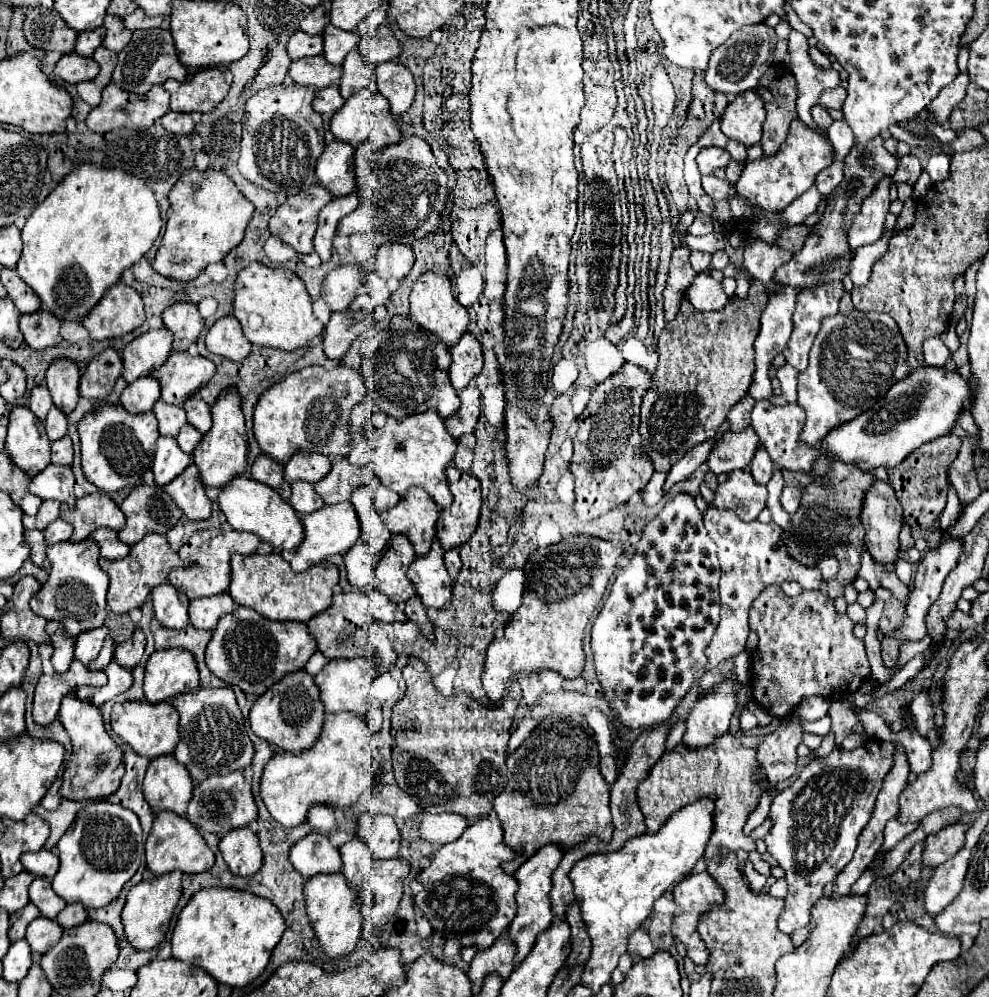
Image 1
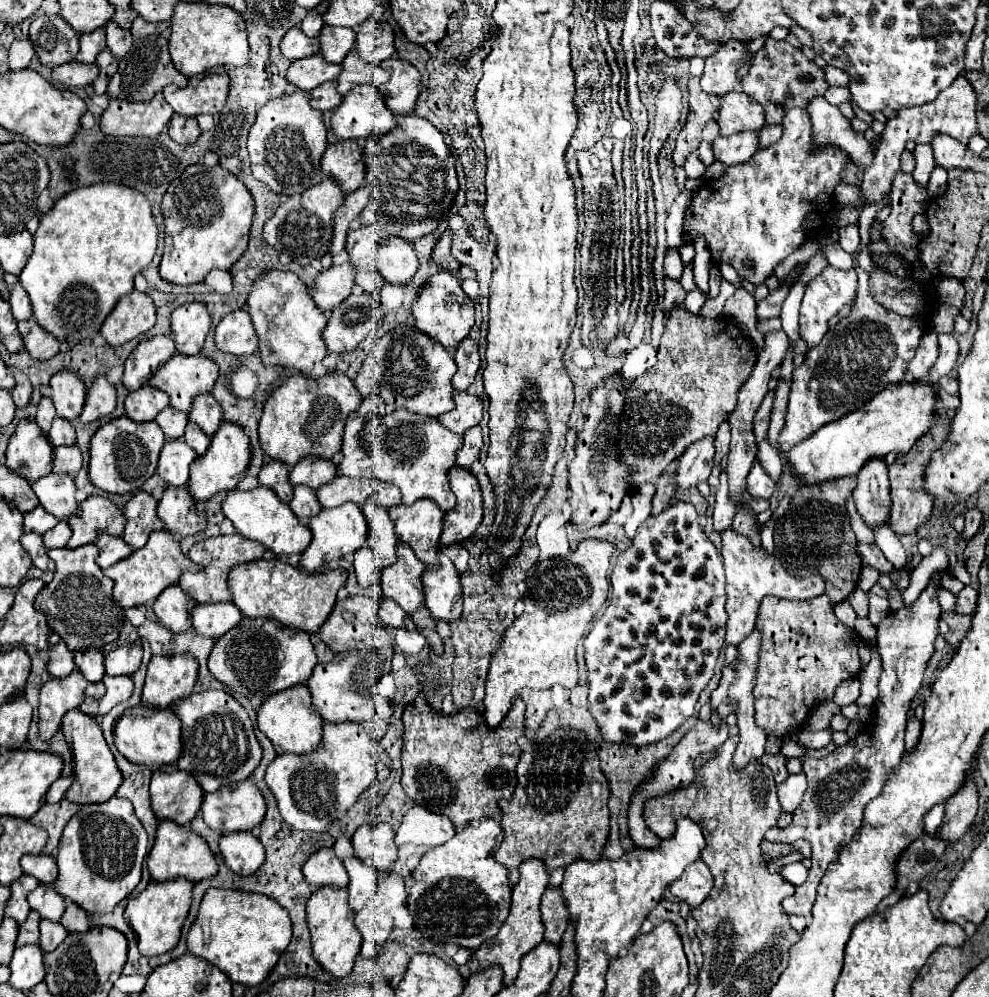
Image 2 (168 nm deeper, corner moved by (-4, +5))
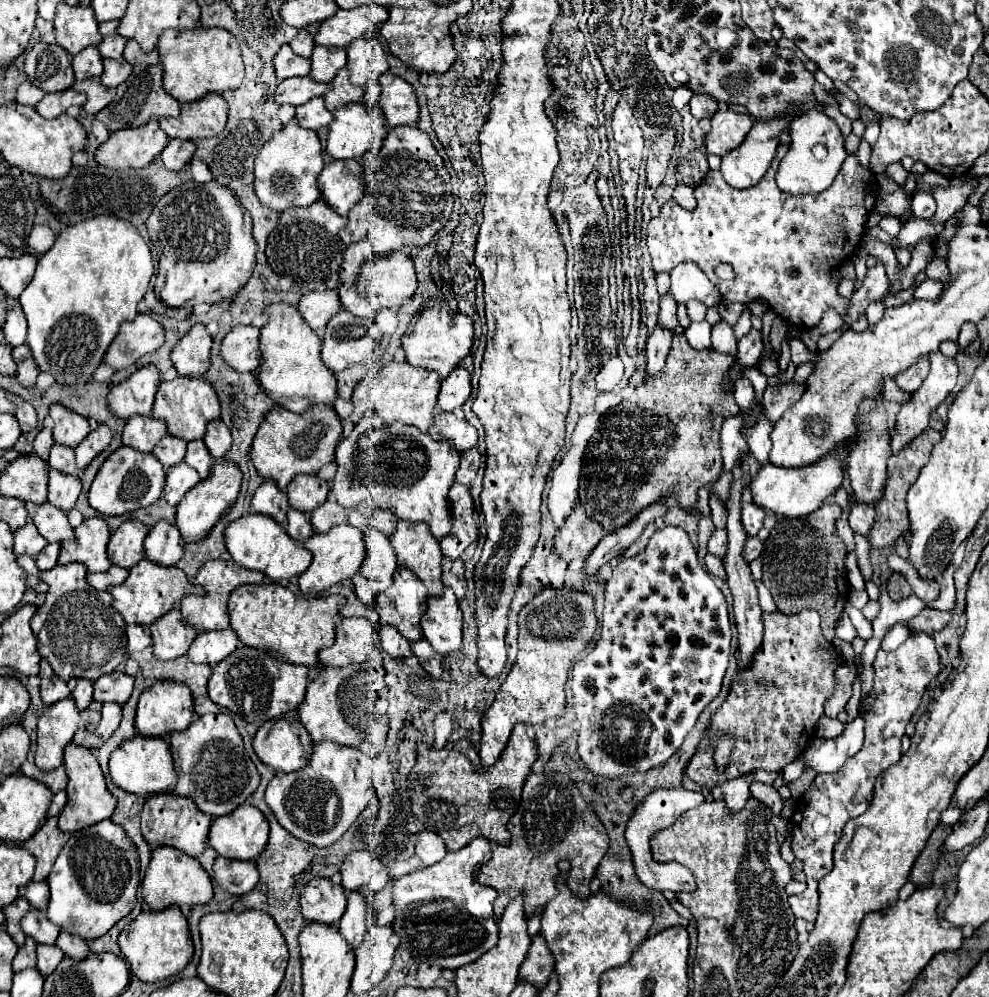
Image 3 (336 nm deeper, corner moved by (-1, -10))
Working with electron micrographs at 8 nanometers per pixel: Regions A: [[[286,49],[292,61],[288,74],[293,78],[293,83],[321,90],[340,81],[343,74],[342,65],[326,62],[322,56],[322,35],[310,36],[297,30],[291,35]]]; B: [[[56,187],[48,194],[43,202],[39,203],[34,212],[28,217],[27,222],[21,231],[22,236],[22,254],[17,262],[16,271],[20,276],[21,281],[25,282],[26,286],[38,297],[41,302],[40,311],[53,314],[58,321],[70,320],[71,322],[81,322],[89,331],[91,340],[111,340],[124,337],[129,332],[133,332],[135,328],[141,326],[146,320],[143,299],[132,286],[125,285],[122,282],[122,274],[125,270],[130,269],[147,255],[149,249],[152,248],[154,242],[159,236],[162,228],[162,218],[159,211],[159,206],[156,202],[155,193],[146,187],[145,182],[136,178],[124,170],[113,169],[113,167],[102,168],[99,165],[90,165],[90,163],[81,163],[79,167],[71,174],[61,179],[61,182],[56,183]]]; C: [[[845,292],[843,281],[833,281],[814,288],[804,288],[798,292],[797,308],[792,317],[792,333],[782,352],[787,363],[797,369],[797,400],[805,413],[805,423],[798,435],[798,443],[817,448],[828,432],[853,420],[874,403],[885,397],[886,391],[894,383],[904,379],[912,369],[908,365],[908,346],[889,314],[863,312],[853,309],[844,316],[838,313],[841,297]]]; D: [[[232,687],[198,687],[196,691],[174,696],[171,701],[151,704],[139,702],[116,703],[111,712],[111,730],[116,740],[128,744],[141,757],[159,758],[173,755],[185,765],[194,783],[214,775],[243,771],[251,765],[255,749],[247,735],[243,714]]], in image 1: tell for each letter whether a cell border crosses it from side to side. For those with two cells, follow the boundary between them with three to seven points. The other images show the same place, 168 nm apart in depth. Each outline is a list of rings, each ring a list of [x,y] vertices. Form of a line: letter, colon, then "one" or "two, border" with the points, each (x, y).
A: two, border (321, 54), (308, 55), (292, 61)
B: two, border (121, 281), (113, 285), (103, 295), (92, 307), (82, 323)
C: two, border (837, 314), (827, 316), (821, 322), (809, 350), (807, 365), (804, 370), (798, 373)
D: two, border (170, 701), (179, 716), (177, 729), (179, 740), (173, 754)

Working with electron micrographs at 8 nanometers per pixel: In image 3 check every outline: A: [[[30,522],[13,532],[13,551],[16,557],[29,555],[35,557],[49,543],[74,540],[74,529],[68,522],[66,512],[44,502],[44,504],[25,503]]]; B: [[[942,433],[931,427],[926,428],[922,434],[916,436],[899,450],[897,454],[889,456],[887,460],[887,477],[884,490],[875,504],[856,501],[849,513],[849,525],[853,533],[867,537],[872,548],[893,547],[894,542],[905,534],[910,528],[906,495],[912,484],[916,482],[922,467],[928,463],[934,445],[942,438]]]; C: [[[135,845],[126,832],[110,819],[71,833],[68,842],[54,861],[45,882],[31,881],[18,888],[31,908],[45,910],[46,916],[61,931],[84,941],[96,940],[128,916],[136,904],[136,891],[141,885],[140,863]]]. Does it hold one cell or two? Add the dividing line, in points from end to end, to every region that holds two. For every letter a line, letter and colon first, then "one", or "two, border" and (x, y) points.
A: two, border (30, 522), (38, 532), (48, 543)
B: two, border (875, 504), (874, 519), (867, 537)
C: two, border (45, 882), (49, 888), (49, 899), (46, 909)

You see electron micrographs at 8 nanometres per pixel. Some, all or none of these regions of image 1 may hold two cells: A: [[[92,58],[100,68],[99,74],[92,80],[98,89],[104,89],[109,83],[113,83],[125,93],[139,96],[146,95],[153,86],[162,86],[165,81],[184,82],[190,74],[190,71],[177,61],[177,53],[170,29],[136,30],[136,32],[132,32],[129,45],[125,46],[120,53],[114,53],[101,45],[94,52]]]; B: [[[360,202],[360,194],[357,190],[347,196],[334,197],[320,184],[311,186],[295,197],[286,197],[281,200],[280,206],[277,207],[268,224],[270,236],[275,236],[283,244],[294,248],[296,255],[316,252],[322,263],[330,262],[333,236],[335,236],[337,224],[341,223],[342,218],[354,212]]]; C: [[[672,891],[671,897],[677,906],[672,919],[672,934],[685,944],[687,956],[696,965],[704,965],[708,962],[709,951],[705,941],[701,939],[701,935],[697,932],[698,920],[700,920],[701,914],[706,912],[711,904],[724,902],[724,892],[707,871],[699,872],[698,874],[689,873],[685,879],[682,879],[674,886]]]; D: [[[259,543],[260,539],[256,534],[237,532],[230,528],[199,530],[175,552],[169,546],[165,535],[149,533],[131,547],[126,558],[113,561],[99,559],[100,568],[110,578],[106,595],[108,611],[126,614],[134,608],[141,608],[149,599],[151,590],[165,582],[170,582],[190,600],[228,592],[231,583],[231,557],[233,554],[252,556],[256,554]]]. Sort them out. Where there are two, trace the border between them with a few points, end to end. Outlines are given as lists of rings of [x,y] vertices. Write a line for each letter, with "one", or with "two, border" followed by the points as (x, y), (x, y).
A: two, border (118, 53), (117, 61), (110, 77), (111, 82)
B: two, border (334, 197), (319, 211), (317, 227), (312, 238), (314, 251)
C: one
D: two, border (178, 552), (178, 555), (189, 564), (174, 568), (168, 574), (168, 581)

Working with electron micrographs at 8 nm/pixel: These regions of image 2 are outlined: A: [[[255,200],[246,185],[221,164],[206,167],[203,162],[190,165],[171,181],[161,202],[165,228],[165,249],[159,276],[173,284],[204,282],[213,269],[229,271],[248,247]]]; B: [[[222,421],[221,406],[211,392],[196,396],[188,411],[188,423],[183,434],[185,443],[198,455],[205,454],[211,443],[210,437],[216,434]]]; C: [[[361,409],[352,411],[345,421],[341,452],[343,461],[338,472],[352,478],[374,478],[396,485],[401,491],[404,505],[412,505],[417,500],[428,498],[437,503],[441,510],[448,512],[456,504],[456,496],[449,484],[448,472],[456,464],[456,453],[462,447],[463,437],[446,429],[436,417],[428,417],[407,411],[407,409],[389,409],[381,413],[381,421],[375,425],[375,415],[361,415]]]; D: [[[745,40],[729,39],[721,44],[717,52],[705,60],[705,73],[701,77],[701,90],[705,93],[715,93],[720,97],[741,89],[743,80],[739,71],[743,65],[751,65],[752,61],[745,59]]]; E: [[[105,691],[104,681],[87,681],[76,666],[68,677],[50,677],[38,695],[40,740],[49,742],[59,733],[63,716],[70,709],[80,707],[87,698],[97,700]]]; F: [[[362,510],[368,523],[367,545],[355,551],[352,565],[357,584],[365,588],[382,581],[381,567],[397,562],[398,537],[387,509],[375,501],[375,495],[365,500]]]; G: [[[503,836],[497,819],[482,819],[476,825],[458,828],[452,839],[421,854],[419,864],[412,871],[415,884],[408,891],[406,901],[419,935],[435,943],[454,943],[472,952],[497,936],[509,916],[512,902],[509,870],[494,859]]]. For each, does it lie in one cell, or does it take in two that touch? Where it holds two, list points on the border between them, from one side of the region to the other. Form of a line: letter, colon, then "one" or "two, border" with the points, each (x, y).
A: one
B: two, border (188, 420), (194, 422), (209, 438)
C: one
D: one
E: one
F: two, border (366, 545), (373, 551), (376, 561), (381, 566)
G: one

